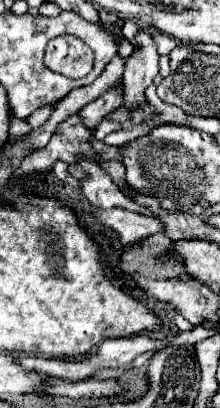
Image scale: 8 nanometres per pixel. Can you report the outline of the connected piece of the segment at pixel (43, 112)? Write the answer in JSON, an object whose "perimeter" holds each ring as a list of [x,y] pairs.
{"perimeter":[[[48,104],[42,106],[29,115],[29,119],[27,119],[27,121],[31,123],[32,129],[36,129],[44,125],[54,110],[55,105],[56,104]]]}

